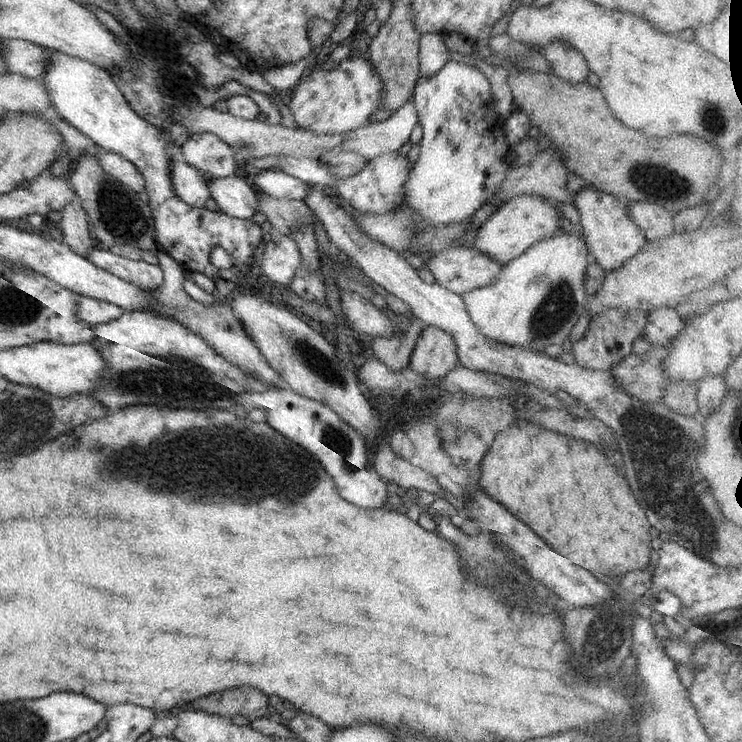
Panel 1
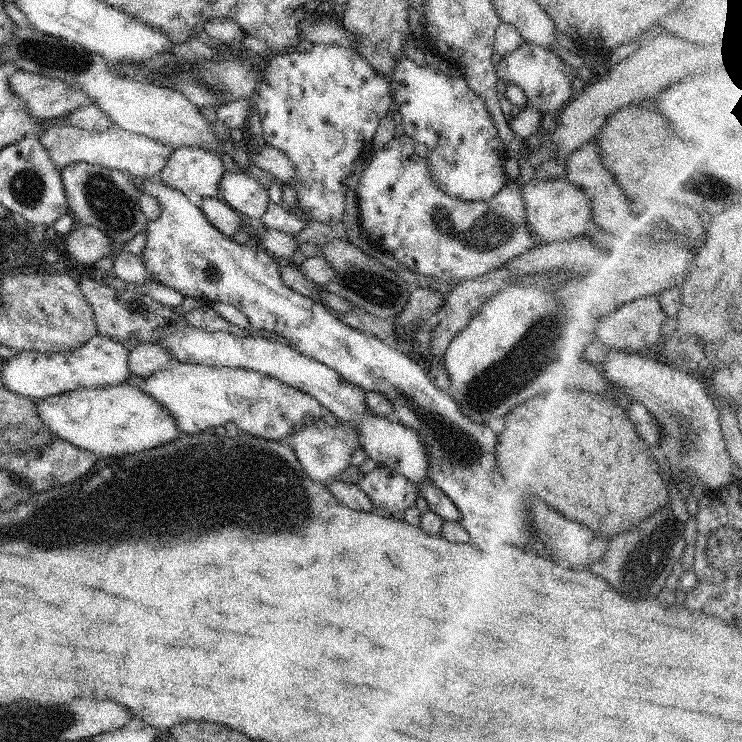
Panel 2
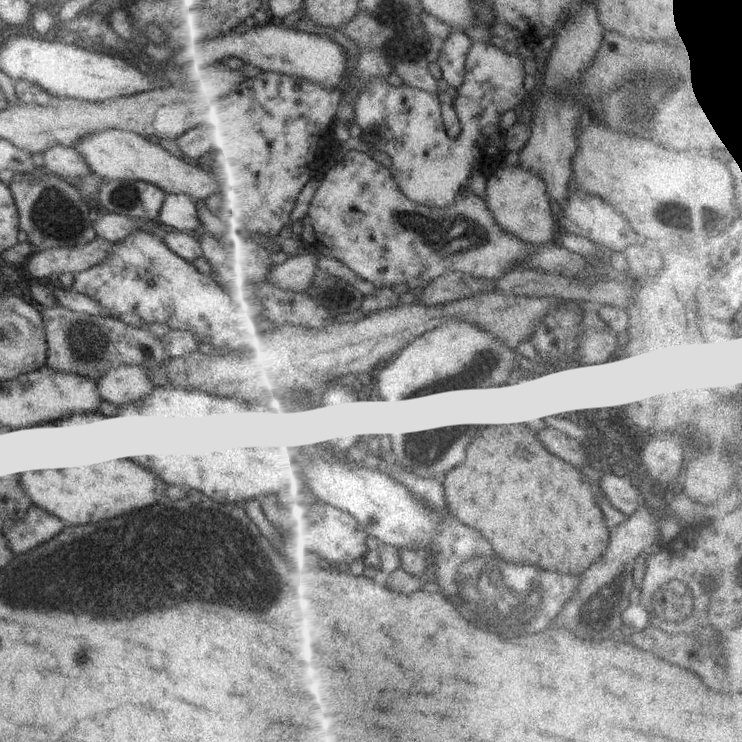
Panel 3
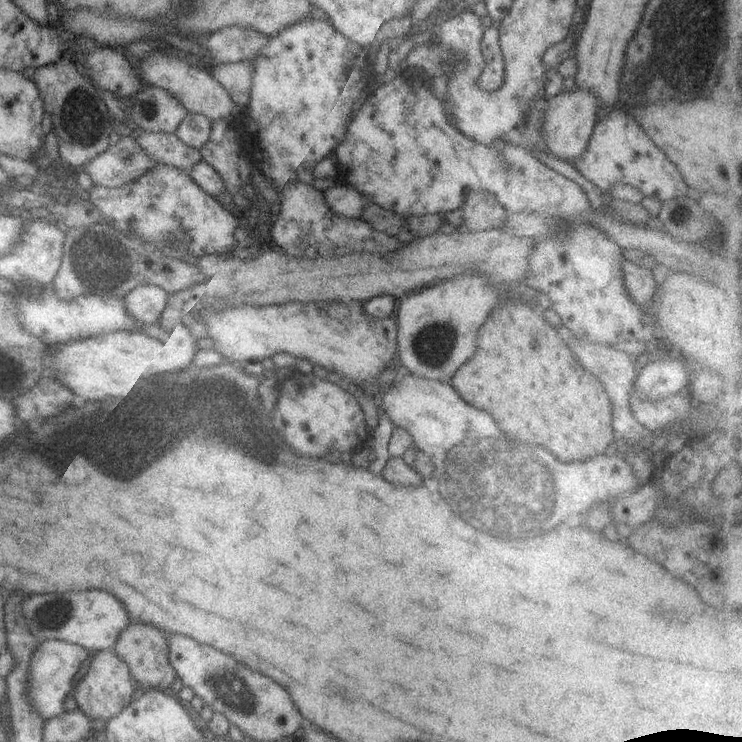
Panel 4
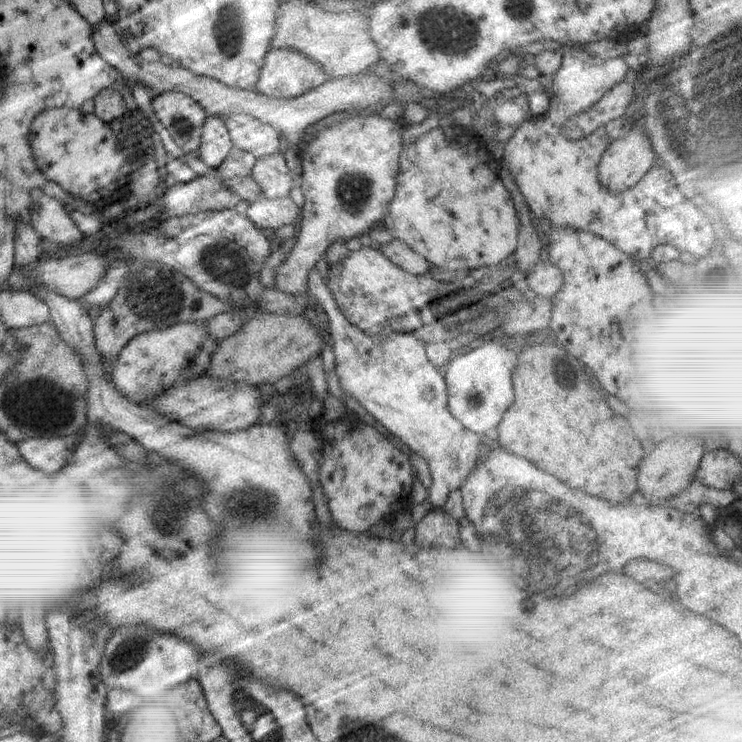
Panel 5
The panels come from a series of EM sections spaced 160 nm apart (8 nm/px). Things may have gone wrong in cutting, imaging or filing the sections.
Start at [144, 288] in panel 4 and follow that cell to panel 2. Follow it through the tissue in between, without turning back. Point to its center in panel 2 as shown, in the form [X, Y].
[143, 361]

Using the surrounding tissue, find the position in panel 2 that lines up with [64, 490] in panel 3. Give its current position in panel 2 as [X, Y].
[107, 426]

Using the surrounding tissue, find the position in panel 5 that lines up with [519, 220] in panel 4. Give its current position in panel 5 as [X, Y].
[556, 276]

